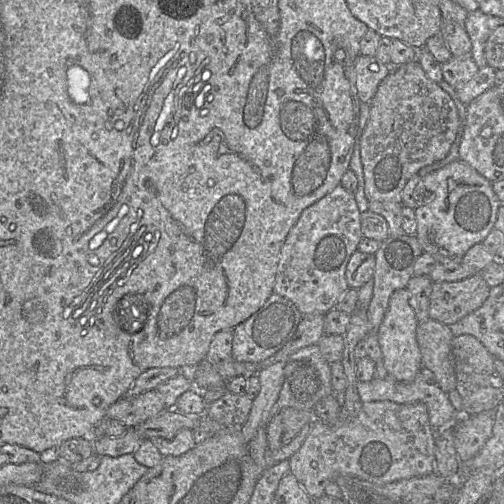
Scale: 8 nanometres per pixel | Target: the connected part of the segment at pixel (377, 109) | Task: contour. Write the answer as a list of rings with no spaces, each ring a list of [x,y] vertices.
[[[417,59],[391,67],[369,104],[370,112],[360,141],[364,193],[368,201],[401,202],[407,181],[421,168],[447,156],[459,126],[457,108],[449,94],[426,76]]]

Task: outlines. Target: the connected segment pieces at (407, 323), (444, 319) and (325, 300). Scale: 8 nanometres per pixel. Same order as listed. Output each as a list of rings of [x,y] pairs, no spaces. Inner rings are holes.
[[[402,288],[394,291],[390,297],[388,309],[380,324],[377,337],[383,353],[383,362],[388,376],[401,382],[411,382],[423,367],[421,352],[416,339],[418,321],[409,304],[409,291]]]
[[[480,273],[455,282],[433,282],[429,318],[448,326],[454,324],[481,307],[489,291]]]
[[[339,184],[330,193],[304,209],[290,229],[280,251],[273,291],[291,300],[303,315],[325,315],[336,307],[343,294],[350,289],[345,276],[346,266],[362,237],[360,211],[354,193]]]

